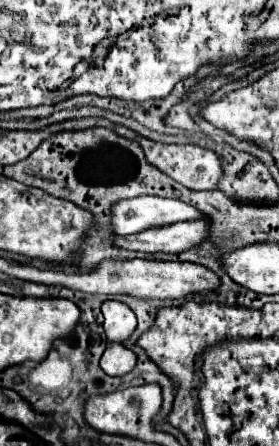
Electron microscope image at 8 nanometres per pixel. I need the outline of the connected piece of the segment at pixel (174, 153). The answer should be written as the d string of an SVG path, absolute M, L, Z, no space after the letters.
M130 136L132 140L140 142L140 146L144 148L146 154L146 162L150 162L152 166L160 168L160 172L168 174L172 180L180 182L182 186L190 188L190 190L214 190L218 180L222 178L222 166L220 166L220 156L214 154L212 150L200 148L200 146L184 146L184 144L160 144L160 142L152 142L146 138Z

